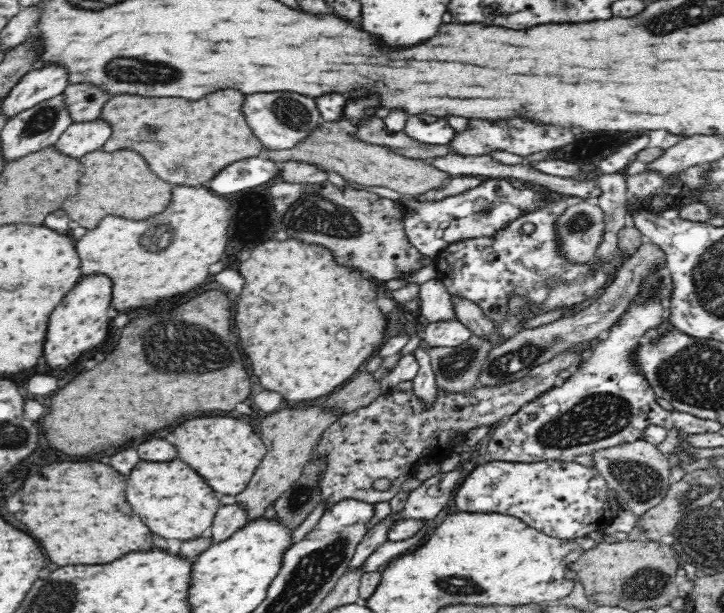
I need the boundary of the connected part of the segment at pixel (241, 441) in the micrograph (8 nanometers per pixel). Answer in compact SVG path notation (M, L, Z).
M210 416L210 418L194 418L178 426L172 434L168 434L170 442L176 446L180 460L190 464L212 488L220 494L236 496L240 494L252 474L256 472L260 460L266 454L266 448L256 434L254 426L244 420L228 418L228 416Z

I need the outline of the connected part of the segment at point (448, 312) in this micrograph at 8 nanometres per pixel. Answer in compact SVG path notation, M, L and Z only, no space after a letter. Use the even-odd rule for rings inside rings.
M437 277L421 284L419 299L419 322L432 323L456 318L456 313L452 312L451 295Z

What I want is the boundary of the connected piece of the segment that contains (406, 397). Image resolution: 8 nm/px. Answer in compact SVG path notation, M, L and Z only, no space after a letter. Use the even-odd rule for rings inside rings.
M585 344L576 346L578 351L574 349L567 350L556 356L541 366L531 369L526 376L514 380L514 382L506 382L500 385L485 384L478 388L466 391L465 393L452 393L439 390L437 401L427 409L422 407L422 401L414 395L414 391L399 392L391 390L383 392L368 406L352 410L352 412L343 413L342 416L332 424L330 428L322 435L319 445L313 450L313 458L324 458L325 471L321 476L321 491L328 508L336 505L337 502L344 498L359 498L364 502L389 501L395 494L400 492L401 486L408 478L415 476L419 466L426 463L437 463L444 456L440 444L450 444L454 432L466 433L470 428L478 428L478 426L497 427L501 422L516 414L524 405L532 402L535 398L543 395L548 389L559 383L558 374L560 371L572 366L576 367L581 360L580 357ZM460 406L460 410L454 408ZM379 478L388 478L390 487L387 490L378 490L374 487L374 482Z

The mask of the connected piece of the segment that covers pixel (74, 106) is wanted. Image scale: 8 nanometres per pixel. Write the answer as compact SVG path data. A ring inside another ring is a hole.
M89 82L68 85L63 95L73 122L88 122L100 118L104 104L112 98L112 94Z

